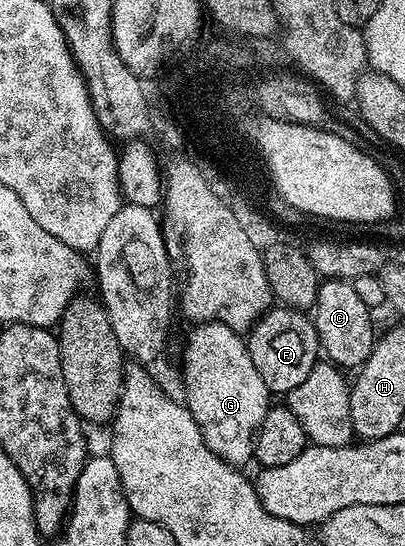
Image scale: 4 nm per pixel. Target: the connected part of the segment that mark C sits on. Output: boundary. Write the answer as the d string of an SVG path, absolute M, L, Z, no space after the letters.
M323 279L320 282L313 308L313 322L322 354L335 367L358 369L363 366L369 353L375 348L377 338L377 330L371 324L371 315L372 308L367 307L361 297L357 297L354 282L345 279Z

